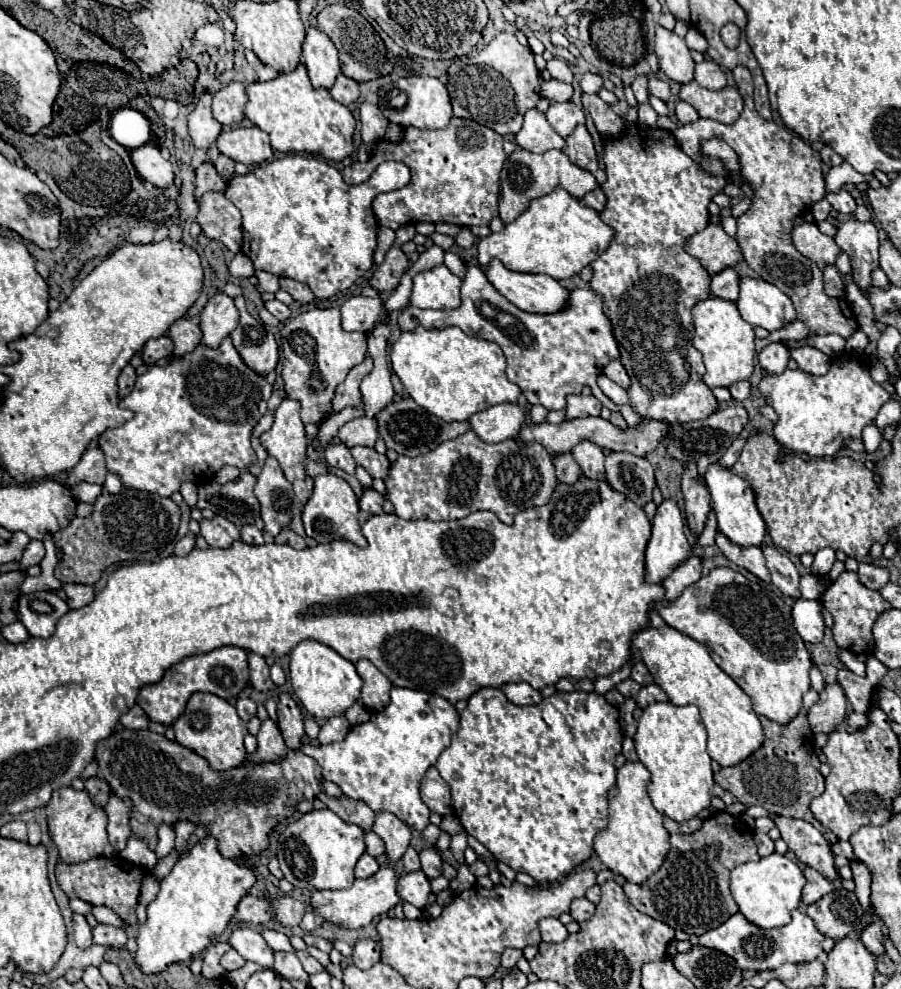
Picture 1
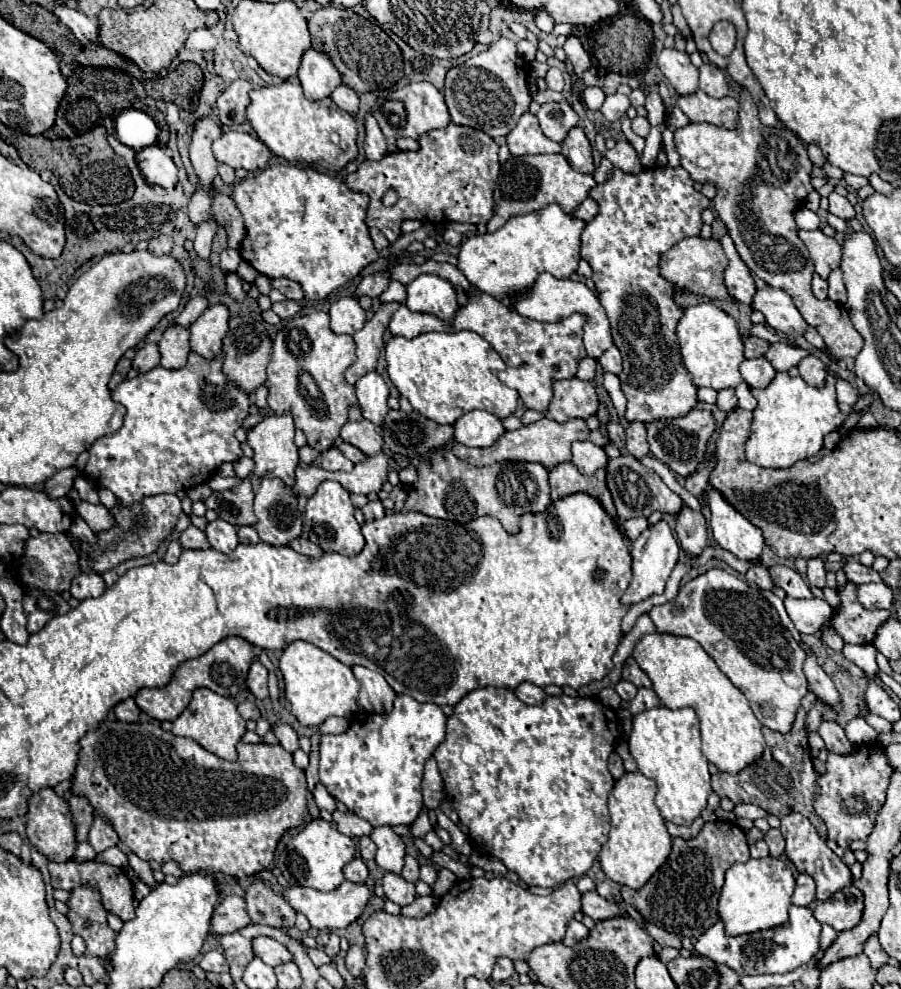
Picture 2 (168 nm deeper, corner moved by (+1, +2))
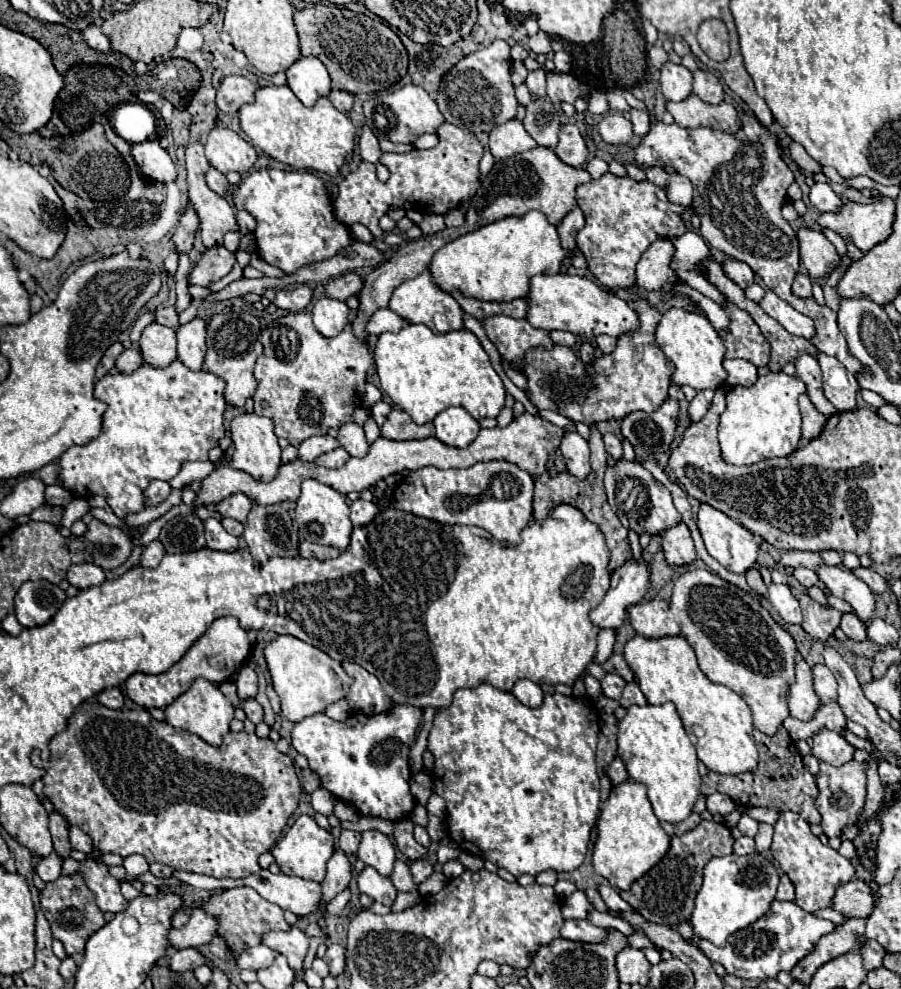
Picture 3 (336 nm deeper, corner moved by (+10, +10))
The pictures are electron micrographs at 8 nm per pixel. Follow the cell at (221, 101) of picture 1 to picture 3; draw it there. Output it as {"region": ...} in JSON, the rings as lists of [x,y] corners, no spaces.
{"region":[[[228,75],[222,79],[216,95],[216,105],[224,113],[236,113],[244,103],[254,101],[256,85],[242,75]]]}

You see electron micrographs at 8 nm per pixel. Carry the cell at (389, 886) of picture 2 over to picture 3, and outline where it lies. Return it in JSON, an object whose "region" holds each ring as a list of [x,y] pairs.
{"region":[[[366,867],[360,875],[358,875],[358,889],[360,893],[370,895],[374,901],[380,901],[384,905],[394,903],[396,899],[396,887],[392,885],[392,881],[384,875],[380,875],[374,867]]]}

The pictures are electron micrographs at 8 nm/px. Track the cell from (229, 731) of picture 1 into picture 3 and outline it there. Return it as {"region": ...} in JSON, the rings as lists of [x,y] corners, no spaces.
{"region":[[[196,679],[186,693],[182,693],[172,705],[164,709],[164,713],[166,713],[166,723],[170,723],[176,729],[184,729],[188,733],[198,735],[214,747],[222,743],[224,735],[230,731],[230,721],[234,719],[232,703],[220,693],[220,689],[214,683],[206,679]]]}

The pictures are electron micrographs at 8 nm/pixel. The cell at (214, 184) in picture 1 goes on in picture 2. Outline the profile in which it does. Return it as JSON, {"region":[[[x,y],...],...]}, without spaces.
{"region":[[[199,187],[189,205],[189,221],[193,225],[199,225],[207,219],[215,221],[217,225],[225,225],[229,235],[229,247],[233,249],[241,247],[241,241],[245,237],[245,225],[233,199]]]}

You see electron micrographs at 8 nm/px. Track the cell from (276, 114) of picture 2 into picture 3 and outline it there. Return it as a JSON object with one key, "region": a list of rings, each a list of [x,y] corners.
{"region":[[[288,85],[260,87],[254,103],[240,109],[240,127],[254,147],[260,147],[272,159],[296,169],[338,175],[346,155],[354,149],[354,125],[346,113],[338,111],[328,97],[320,97],[314,107],[306,107]]]}

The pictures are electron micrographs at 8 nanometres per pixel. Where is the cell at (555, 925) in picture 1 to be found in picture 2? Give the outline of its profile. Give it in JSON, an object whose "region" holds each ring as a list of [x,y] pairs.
{"region":[[[571,921],[569,927],[567,927],[567,935],[565,935],[563,943],[569,945],[569,947],[573,947],[575,943],[587,939],[587,935],[589,935],[589,929],[581,921]]]}

